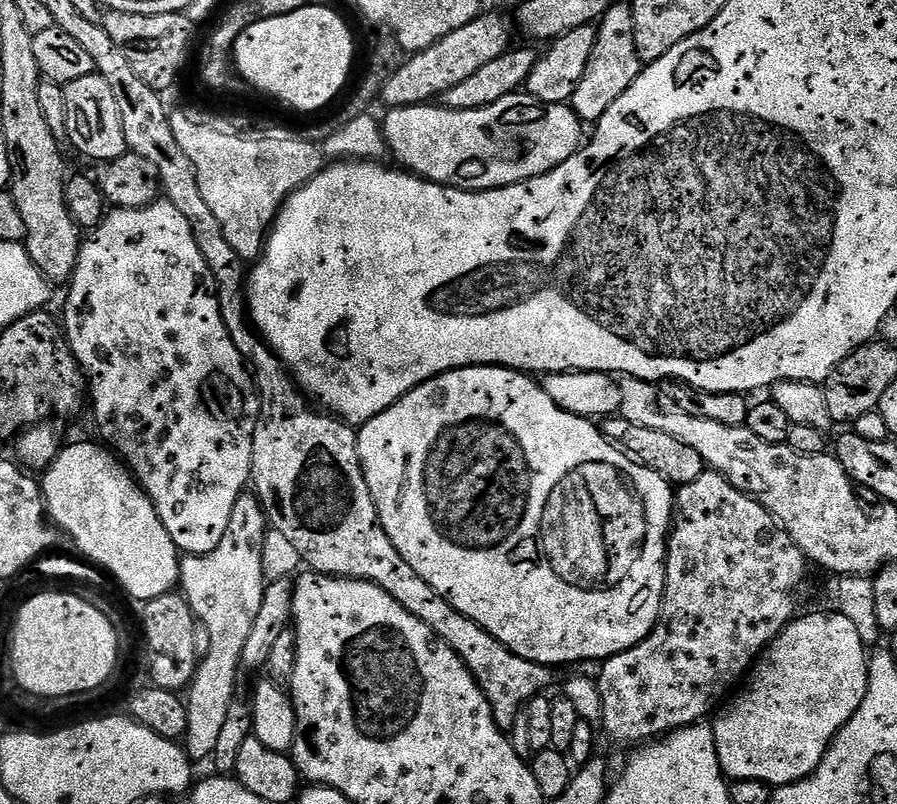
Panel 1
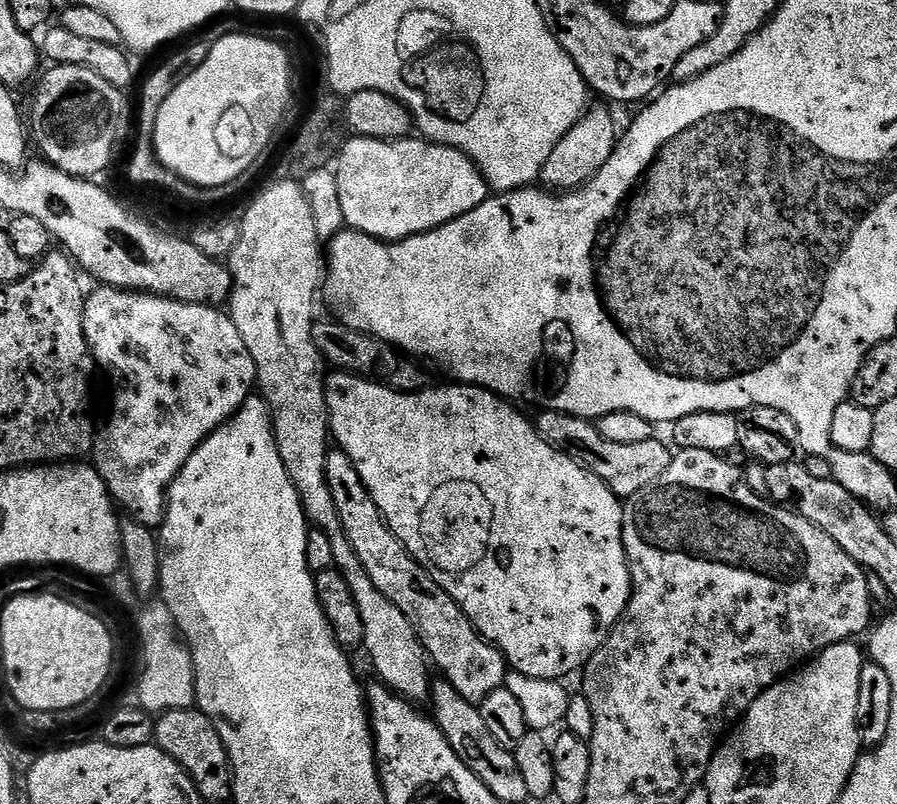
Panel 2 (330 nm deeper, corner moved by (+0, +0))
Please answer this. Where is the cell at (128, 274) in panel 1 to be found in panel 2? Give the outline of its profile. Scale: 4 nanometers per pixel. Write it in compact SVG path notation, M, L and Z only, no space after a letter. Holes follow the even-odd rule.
M96 286L87 293L84 301L84 333L88 349L96 360L96 367L108 379L108 388L112 397L108 400L108 417L103 417L99 425L96 440L90 453L91 463L97 474L103 478L108 487L108 494L121 509L128 511L131 519L137 520L142 526L156 530L164 522L164 510L168 502L168 487L174 478L186 466L190 454L198 450L198 446L211 432L223 426L236 411L253 395L256 388L256 363L250 358L250 350L246 350L246 342L242 342L242 334L238 334L238 326L234 326L231 315L216 306L206 304L187 304L181 300L172 300L168 296L154 296L151 292L129 292L127 288L110 288Z

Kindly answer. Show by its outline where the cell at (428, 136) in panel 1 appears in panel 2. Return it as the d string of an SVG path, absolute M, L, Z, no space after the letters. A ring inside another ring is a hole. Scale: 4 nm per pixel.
M352 136L343 141L338 153L338 159L334 164L334 171L337 178L338 197L342 204L342 214L344 215L345 225L347 225L351 231L364 232L368 236L372 236L375 240L383 240L385 242L404 240L408 236L417 236L423 232L434 230L443 224L448 224L454 218L458 218L462 214L470 214L470 210L482 206L482 202L487 200L490 195L490 189L488 183L484 180L484 175L476 169L476 163L474 163L462 149L451 148L445 144L434 144L423 138L375 140L374 138L366 138L365 136Z

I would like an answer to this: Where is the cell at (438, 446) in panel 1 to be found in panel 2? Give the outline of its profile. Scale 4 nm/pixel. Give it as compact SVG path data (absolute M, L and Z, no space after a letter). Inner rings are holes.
M336 370L331 374L333 376L329 375L324 381L331 439L335 443L337 440L339 451L346 453L350 462L354 462L358 478L362 478L388 529L404 543L408 553L427 570L430 578L434 578L434 582L450 594L477 632L504 653L511 671L521 672L530 678L559 681L571 672L579 673L588 659L604 645L604 639L620 621L632 598L632 579L622 538L624 504L621 497L615 496L610 486L606 486L606 482L602 482L602 478L595 476L590 469L583 468L578 461L547 444L538 434L535 423L527 420L515 403L494 392L459 382L448 382L445 388L425 386L419 392L395 392L385 384L350 372Z

